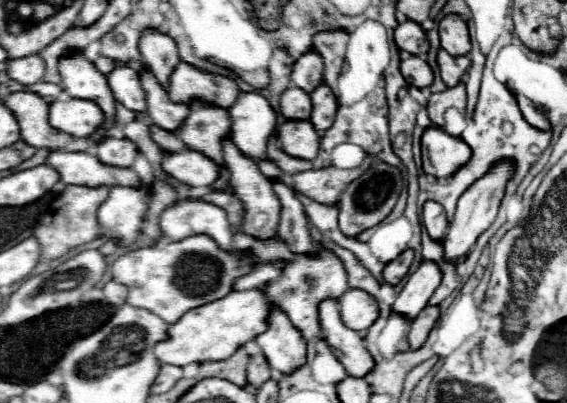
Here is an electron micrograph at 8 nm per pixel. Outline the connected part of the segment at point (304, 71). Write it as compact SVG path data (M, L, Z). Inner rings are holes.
M314 51L302 55L296 63L294 63L294 69L292 69L292 85L300 87L302 91L306 93L312 93L320 83L322 83L322 57L316 55Z

